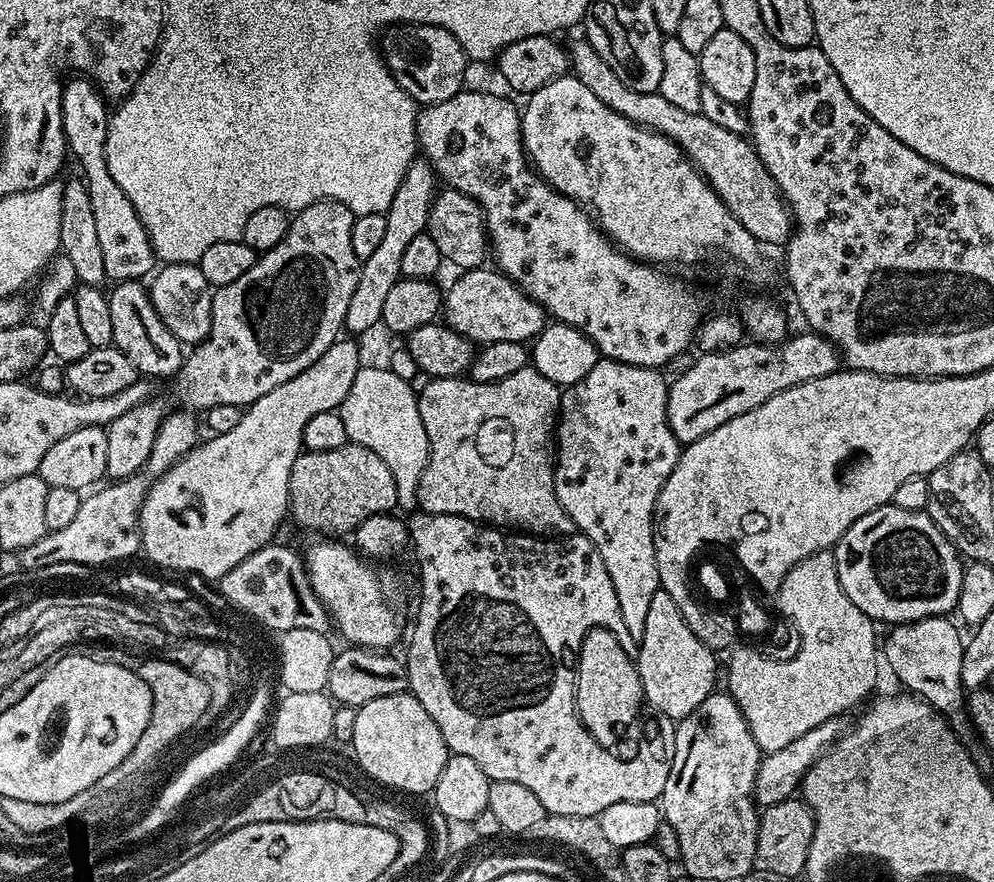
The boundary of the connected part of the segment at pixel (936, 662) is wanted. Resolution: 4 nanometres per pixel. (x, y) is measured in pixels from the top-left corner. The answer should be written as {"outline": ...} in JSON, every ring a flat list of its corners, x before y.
{"outline":[[931,616,925,620,916,620,913,624,893,627,889,631,892,633,888,636,888,664,902,683,913,684,913,688,910,688,911,695,931,704,952,725,953,732,961,741,968,742,968,739,973,739,974,729,972,721,968,719,966,687,962,680,962,658,965,646,960,641,961,629,952,625,950,621,951,619,948,618]]}

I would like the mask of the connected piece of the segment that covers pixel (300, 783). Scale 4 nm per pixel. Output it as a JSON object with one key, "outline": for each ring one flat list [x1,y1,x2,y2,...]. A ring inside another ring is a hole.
{"outline":[[288,776,288,780,280,780,280,784,272,784,264,796,252,800,252,804,240,815,232,816,225,832,233,832,247,824,283,820,341,820,351,824,366,824,366,810,367,803,338,782,328,784,328,780,320,780,320,776]]}

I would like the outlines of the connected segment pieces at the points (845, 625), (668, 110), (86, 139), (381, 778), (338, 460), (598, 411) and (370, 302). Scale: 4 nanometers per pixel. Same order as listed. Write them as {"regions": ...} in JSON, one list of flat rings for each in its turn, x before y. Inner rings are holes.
{"regions":[[[835,551,815,552,798,562,790,574,786,574,774,600,784,600,784,612,788,612,788,616,800,624,800,632,804,632,804,652,800,652,800,660,792,660,792,664,784,664,784,668,776,668,776,676,768,676,768,664,736,664,731,655,726,660,726,691,738,710,742,710,754,742,758,742,764,754,781,750,827,719,851,713,859,700,867,701,873,695,872,687,876,684,877,625,866,613,858,610,850,598,846,598,842,582,838,582]],[[579,38,570,44,570,68,582,86,587,86,596,97,610,110,622,114,630,122,650,132,657,132,670,138,688,155,688,161,704,175,710,186,726,202,730,214,750,230,750,234,761,245,787,245,789,236,794,231,792,213,784,202,780,187,774,178,762,166,762,158,752,149,751,139,725,130,722,126,710,122,701,112,687,112,673,106,669,100,662,98,660,92,639,92,630,90,610,65,598,55,598,50,590,46,587,38]],[[80,79,84,80,72,80,64,84,62,126,71,159,76,159,80,163,81,170,84,171,82,179,88,185,90,206,94,206,94,223,98,229,102,262,106,265,109,281,143,281,157,267,156,251,152,248,144,221,140,219,140,215,126,198,122,186,114,182,108,169,106,134,110,119,110,108,107,108,109,105,99,87,91,79]],[[411,691,390,694,386,698,374,698,374,702,366,702,362,707,355,709,353,740,350,748,353,749,355,761,364,772,378,785,385,784,388,788,397,788,400,792,428,792,436,787,438,778,446,766,450,755,446,742,430,714,413,696]],[[347,442,337,449,314,452,301,451,294,462,294,470,290,470,290,486,288,487,288,507,291,519,296,519,304,528,312,532,324,532,328,538,344,538,344,535,355,533,356,527,366,518,374,514,392,512,397,507,395,476,390,472,386,462,382,462,374,450,366,446]],[[600,358,577,384,563,389,554,433,554,486,558,502,576,523,577,529,594,542,606,566,606,574,610,574,610,582,614,582,618,610,622,610,625,633,632,642,639,642,642,638,650,601,656,592,661,591,652,525,658,494,666,478,670,478,682,451,680,441,668,425,669,381,660,375,655,368]],[[423,158,413,159,394,194,394,202,390,202,388,207,386,235,382,238,378,250,374,250,374,254,370,254,370,258,361,263,360,281,354,290,354,298,350,298,350,306,344,319,344,328,352,331,352,334,359,334,382,320,382,305,386,303,386,294,390,294,390,286,394,286,396,281,401,279,400,267,406,245,429,227,428,215,432,209,432,201,438,195,436,184,438,185,438,177,432,171,432,165]]]}

